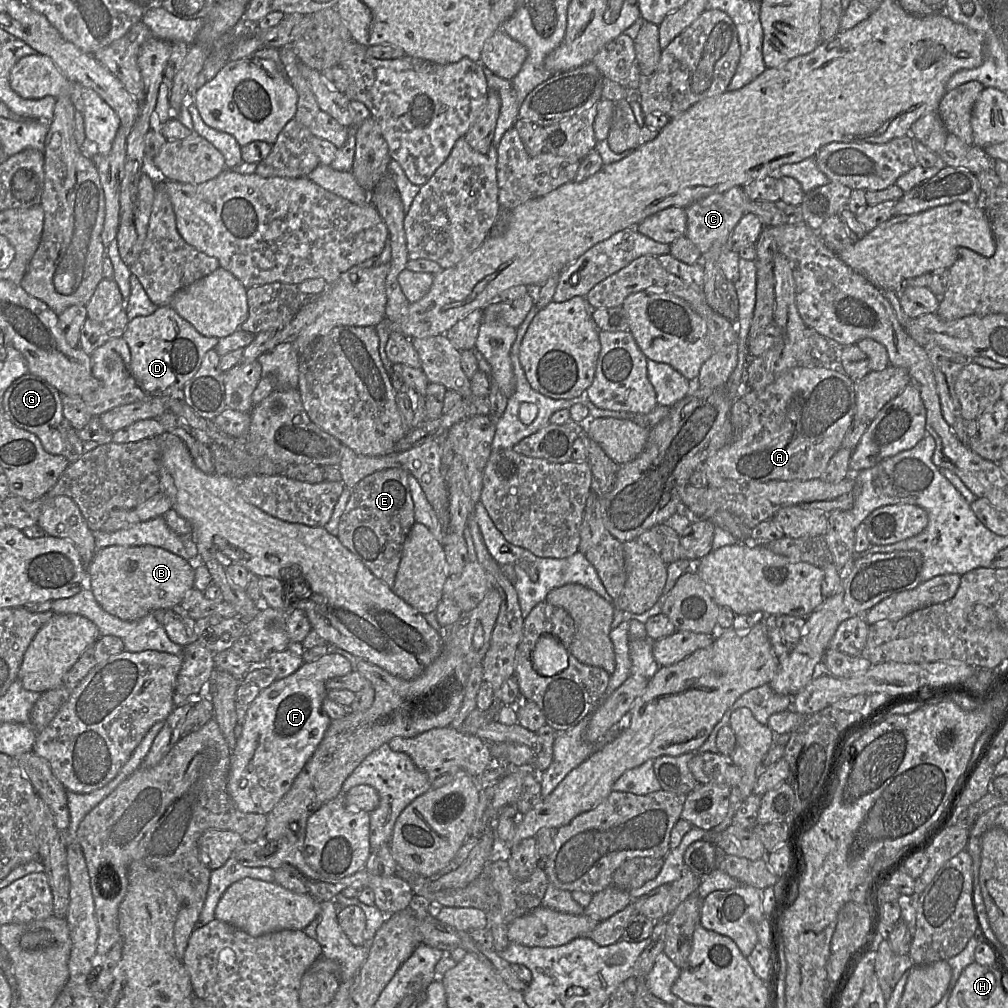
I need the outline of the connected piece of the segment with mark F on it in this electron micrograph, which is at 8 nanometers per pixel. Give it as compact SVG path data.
M326 654L316 661L304 662L288 677L275 680L250 703L230 756L227 792L238 810L267 815L289 791L330 725L331 719L322 710L328 692L326 681L351 671L345 657Z

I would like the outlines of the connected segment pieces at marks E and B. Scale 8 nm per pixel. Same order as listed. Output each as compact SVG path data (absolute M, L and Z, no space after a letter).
M387 468L360 480L351 488L351 495L338 525L337 538L342 545L391 590L404 542L416 522L409 475L403 469Z
M110 546L96 552L87 566L85 590L90 590L103 610L125 621L140 619L156 610L180 605L194 589L194 566L155 546Z

